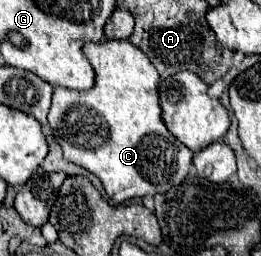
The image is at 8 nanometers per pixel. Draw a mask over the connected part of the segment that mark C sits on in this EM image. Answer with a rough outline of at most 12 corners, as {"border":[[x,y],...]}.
{"border":[[86,43],[88,91],[56,87],[64,157],[114,203],[184,181],[152,61]]}

